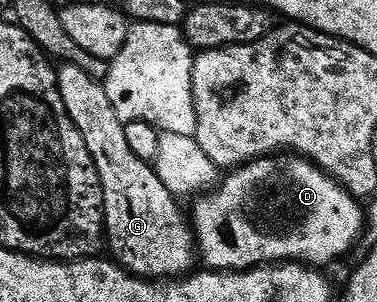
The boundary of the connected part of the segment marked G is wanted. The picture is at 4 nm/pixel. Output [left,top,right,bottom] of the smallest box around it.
[56,64,195,279]

